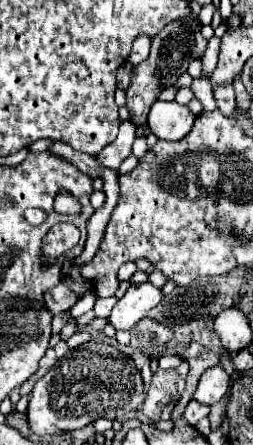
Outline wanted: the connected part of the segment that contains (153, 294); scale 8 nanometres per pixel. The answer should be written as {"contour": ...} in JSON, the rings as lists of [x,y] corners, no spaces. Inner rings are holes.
{"contour":[[[151,282],[131,284],[125,296],[117,300],[109,316],[109,322],[115,326],[115,330],[129,330],[141,318],[145,318],[147,312],[161,302],[161,298],[163,298],[161,288],[153,286]]]}

